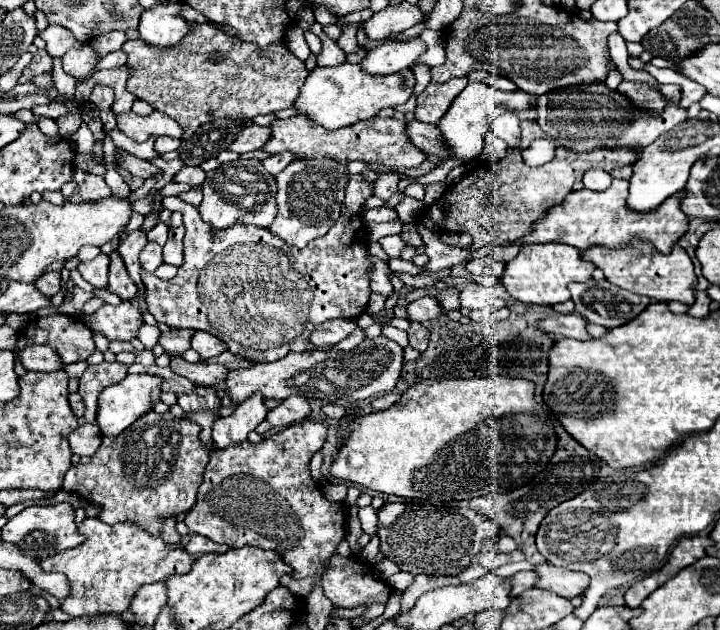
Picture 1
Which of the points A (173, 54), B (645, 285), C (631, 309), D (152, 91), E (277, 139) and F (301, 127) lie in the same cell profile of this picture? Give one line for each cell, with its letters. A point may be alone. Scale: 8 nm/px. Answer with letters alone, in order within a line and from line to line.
A D
B
C
E F

